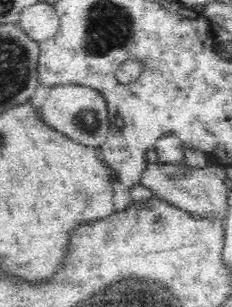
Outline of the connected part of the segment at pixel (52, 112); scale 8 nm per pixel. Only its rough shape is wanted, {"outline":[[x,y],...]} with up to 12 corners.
{"outline":[[52,87],[44,123],[78,144],[100,147],[109,131],[102,93]]}

